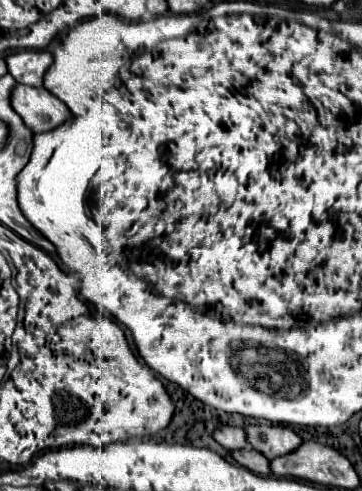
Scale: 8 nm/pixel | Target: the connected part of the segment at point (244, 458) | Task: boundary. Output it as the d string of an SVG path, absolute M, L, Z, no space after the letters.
M243 449L243 451L233 451L231 455L245 469L249 469L249 471L253 471L257 475L271 475L269 459L265 459L265 455L261 455L259 451L255 451L255 449Z

